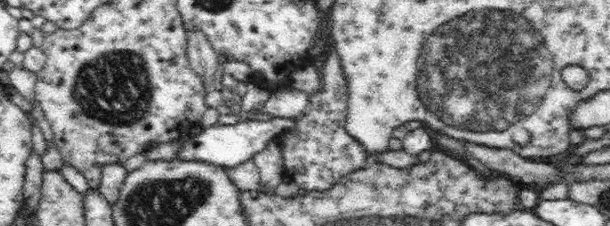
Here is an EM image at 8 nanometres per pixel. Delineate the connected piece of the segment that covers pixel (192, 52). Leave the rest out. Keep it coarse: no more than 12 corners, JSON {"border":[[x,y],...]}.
{"border":[[198,27],[186,30],[190,65],[202,75],[206,88],[218,60],[208,36]]}

